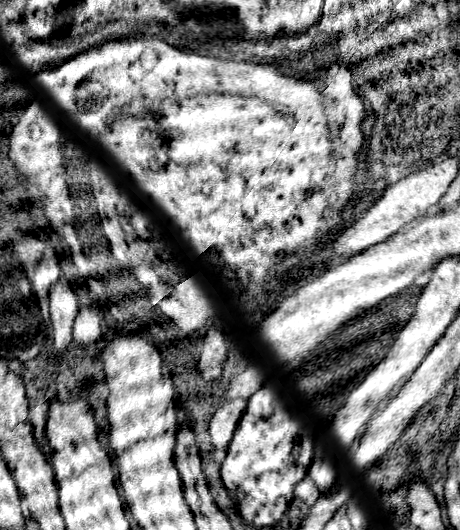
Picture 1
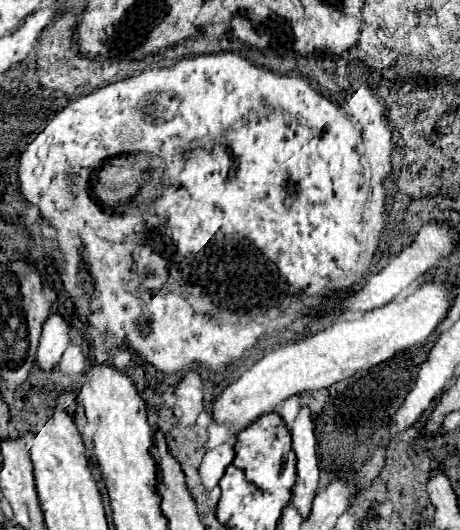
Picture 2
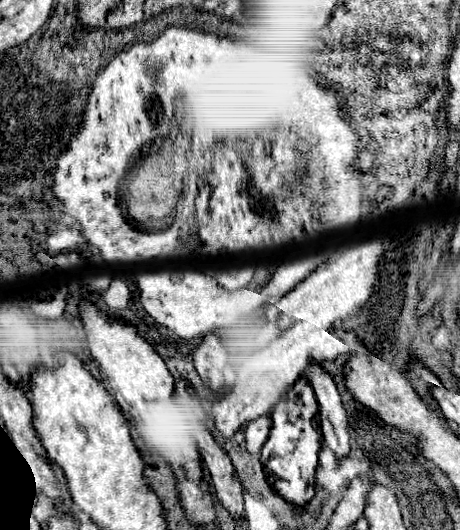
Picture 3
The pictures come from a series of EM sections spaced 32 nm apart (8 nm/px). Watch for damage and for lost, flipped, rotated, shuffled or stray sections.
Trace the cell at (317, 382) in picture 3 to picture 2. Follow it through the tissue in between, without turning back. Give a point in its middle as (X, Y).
(305, 442)

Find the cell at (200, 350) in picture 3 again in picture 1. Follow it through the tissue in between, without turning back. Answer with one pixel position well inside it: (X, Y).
(213, 353)

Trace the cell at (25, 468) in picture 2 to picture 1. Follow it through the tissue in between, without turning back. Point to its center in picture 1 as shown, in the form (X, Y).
(32, 471)

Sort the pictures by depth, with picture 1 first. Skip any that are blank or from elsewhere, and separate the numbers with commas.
1, 2, 3

